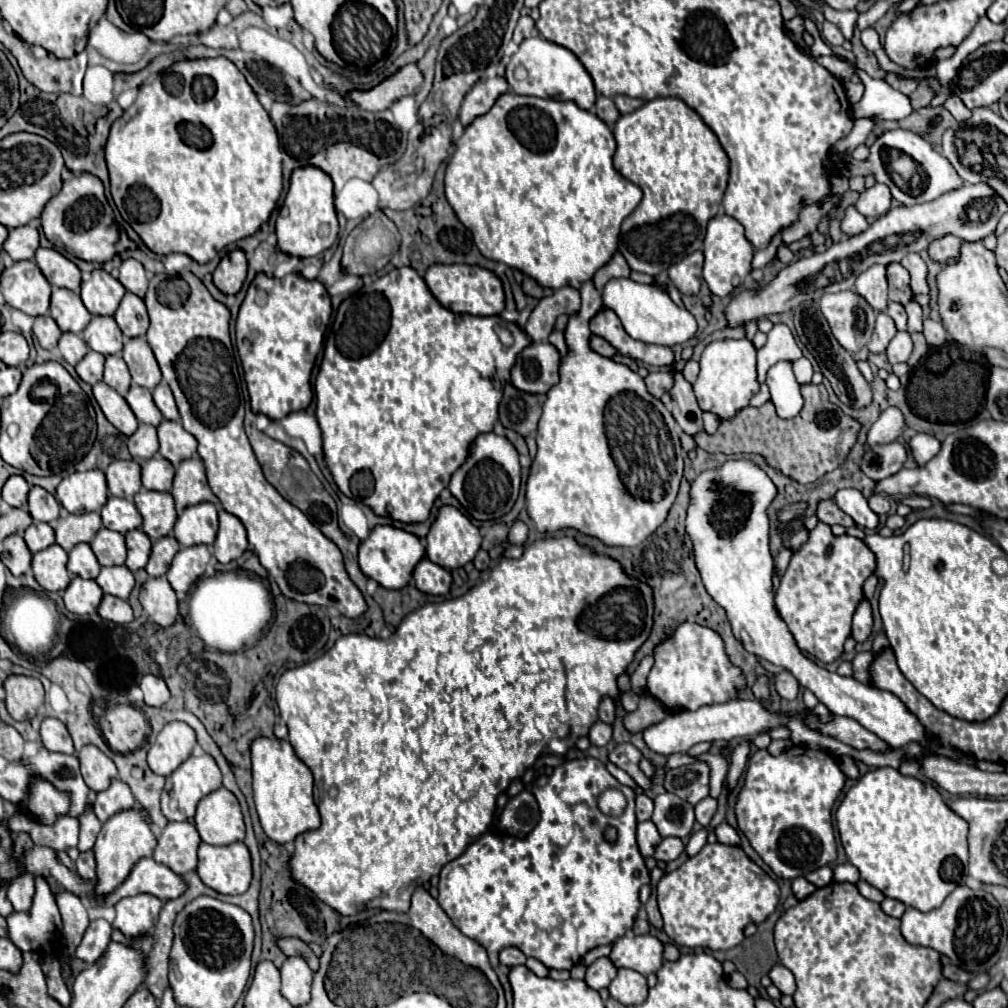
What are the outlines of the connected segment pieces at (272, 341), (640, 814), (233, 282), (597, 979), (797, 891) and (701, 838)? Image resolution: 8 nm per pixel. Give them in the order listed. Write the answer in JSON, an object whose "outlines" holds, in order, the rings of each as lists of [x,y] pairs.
{"outlines":[[[[257,274],[251,282],[247,296],[237,316],[237,350],[245,372],[245,382],[251,398],[251,410],[265,414],[271,420],[281,420],[291,412],[305,410],[313,400],[311,370],[315,358],[323,349],[323,334],[331,318],[331,298],[325,286],[317,280],[305,280],[299,274],[287,274],[283,278],[267,278]]],[[[645,794],[637,796],[637,820],[639,822],[651,820],[651,814],[653,814],[653,800],[647,798]]],[[[233,250],[223,260],[213,272],[213,284],[223,292],[223,294],[237,294],[245,282],[247,274],[247,260],[241,250]]],[[[599,958],[587,968],[585,982],[593,990],[601,990],[607,988],[615,976],[617,976],[617,968],[607,958]]],[[[795,878],[791,888],[793,888],[793,896],[795,896],[797,900],[803,900],[803,898],[811,896],[811,894],[817,890],[817,886],[813,886],[811,882],[807,882],[805,878]]],[[[703,828],[703,830],[699,830],[699,832],[693,832],[691,834],[691,840],[689,840],[689,844],[687,844],[687,848],[685,848],[685,852],[689,854],[689,856],[695,856],[703,846],[707,844],[707,830]]]]}

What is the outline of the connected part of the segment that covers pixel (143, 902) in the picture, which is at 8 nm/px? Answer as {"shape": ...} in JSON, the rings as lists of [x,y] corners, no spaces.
{"shape":[[[147,894],[119,900],[119,904],[115,904],[117,916],[113,920],[113,928],[121,930],[125,938],[149,936],[151,928],[159,920],[161,908],[163,908],[163,902]]]}

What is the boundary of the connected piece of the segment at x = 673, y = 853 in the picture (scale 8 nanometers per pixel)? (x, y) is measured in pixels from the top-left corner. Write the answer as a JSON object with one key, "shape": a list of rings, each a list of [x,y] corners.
{"shape":[[[671,836],[671,838],[661,840],[661,844],[655,848],[653,858],[661,860],[661,862],[669,862],[669,860],[675,860],[681,852],[683,852],[683,842],[679,838]]]}

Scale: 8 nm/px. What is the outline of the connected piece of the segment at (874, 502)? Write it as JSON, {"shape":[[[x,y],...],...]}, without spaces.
{"shape":[[[873,494],[871,498],[869,498],[869,506],[871,506],[871,510],[875,512],[875,514],[879,514],[879,516],[885,516],[885,514],[889,514],[889,498],[887,496],[879,496],[879,494]]]}

